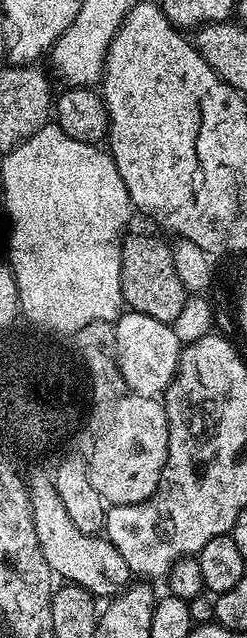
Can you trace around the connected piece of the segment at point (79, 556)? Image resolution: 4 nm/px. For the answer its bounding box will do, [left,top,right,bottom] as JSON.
[29,471,133,600]

